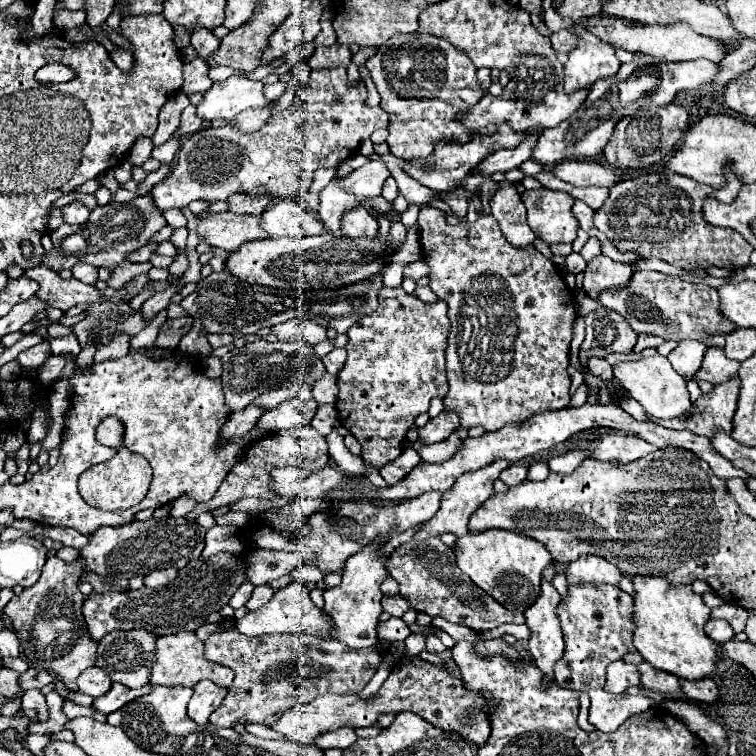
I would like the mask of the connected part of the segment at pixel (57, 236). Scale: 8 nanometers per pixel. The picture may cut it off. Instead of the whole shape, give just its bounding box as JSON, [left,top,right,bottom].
[43,194,167,272]

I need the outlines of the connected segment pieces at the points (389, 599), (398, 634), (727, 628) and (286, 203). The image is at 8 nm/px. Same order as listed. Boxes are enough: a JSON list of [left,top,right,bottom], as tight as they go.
[[383,594,409,616],[377,618,411,640],[705,618,735,642],[261,200,325,238]]

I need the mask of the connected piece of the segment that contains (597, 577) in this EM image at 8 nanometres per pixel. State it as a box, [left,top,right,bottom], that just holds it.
[565,556,623,586]

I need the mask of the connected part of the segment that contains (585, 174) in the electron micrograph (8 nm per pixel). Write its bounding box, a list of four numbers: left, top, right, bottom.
[553,160,623,186]

